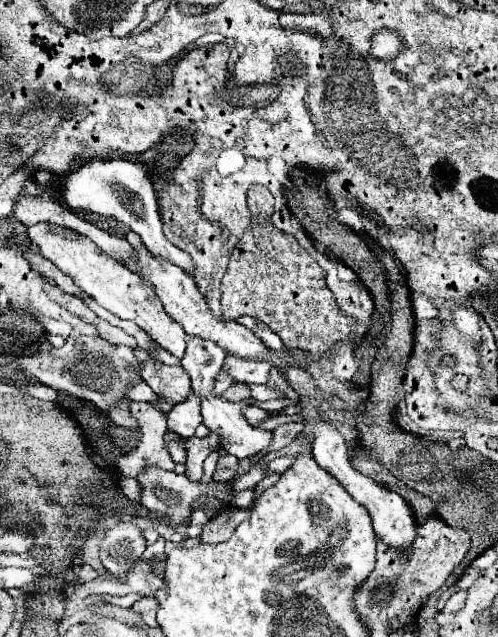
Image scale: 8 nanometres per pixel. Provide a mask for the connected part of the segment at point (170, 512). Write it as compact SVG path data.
M217 452L215 454L209 454L205 464L203 464L203 478L199 482L191 482L185 478L185 474L173 474L173 472L167 472L167 470L161 470L161 468L147 468L137 480L141 482L143 486L143 496L141 496L141 506L147 508L151 514L155 514L155 518L163 518L167 520L171 526L187 526L191 522L191 514L193 514L193 502L199 498L199 496L217 496L219 500L223 502L231 502L235 494L243 492L243 490L249 490L253 488L255 484L259 484L265 476L265 470L267 470L267 460L265 458L259 458L251 470L239 478L233 480L231 486L223 486L223 484L217 484L213 482L211 474L215 470L215 464L217 464Z

